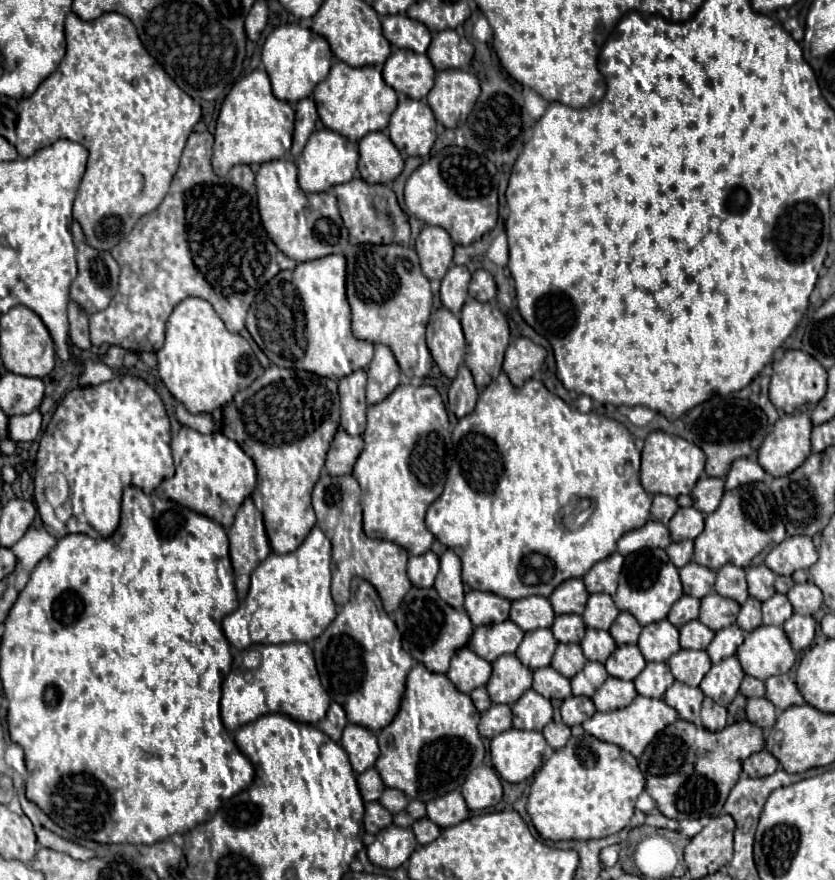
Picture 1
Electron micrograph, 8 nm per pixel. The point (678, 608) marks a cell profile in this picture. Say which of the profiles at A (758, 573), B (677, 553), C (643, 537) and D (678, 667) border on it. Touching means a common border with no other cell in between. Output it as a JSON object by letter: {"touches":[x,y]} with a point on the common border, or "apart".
{"A":"apart","B":"apart","C":"apart","D":"apart"}

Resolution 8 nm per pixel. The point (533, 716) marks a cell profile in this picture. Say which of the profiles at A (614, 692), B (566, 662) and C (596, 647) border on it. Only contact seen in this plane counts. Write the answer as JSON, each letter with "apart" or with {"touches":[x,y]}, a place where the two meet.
{"A":"apart","B":"apart","C":"apart"}

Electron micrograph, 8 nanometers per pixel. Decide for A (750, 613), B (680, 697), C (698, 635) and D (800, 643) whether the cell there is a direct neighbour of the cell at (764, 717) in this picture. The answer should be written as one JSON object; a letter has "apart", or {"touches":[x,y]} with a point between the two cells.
{"A":"apart","B":"apart","C":"apart","D":"apart"}

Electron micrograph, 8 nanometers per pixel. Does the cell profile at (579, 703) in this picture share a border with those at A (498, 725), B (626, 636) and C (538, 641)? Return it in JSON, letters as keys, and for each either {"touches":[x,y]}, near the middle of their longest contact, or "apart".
{"A":"apart","B":"apart","C":"apart"}

